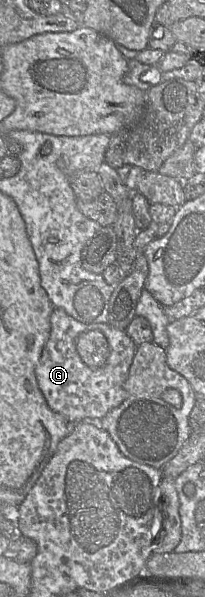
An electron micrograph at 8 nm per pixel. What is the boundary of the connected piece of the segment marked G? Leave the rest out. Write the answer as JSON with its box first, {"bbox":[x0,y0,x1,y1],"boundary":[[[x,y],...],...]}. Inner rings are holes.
{"bbox":[35,307,136,422],"boundary":[[[54,307],[50,324],[49,339],[35,368],[37,384],[47,405],[67,422],[102,419],[126,397],[124,383],[136,352],[136,344],[124,330],[119,330],[109,323],[82,323],[62,308]],[[89,330],[101,331],[107,338],[110,348],[106,363],[98,369],[91,369],[85,365],[76,350],[78,336]]]}

